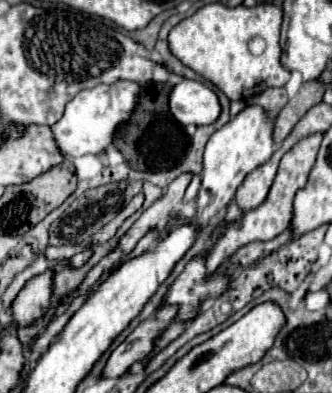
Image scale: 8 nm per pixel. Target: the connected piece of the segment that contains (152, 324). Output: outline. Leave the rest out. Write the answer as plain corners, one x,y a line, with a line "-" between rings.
162,305
158,311
152,315
152,319
142,321
128,337
124,343
120,343
104,369
104,377
120,377
126,375
128,367
142,357
152,353
152,347
156,347
156,339
170,327
170,323
176,321
176,305

